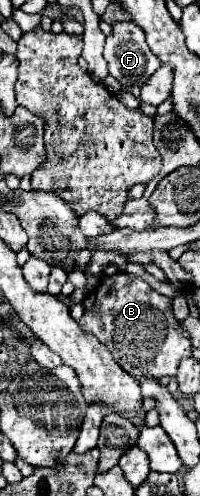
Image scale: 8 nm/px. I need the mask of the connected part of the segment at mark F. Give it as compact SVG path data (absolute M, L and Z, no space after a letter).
M114 23L112 27L114 31L110 37L106 37L106 45L104 45L104 59L108 61L108 71L126 87L142 87L162 63L148 49L144 31L136 23Z

